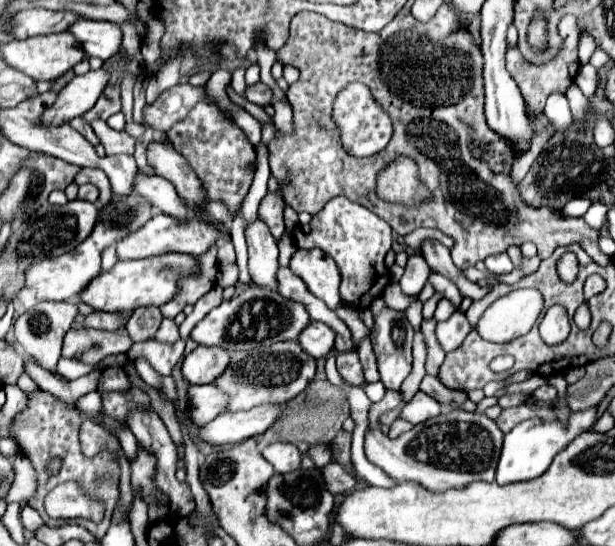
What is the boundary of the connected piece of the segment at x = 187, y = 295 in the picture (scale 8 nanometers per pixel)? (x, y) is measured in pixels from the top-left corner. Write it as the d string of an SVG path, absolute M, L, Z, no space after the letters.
M212 247L206 255L198 257L198 263L200 263L200 273L182 279L180 281L180 293L170 303L160 307L164 317L174 319L186 305L194 305L204 293L208 293L214 287L216 271L218 271L216 249Z

